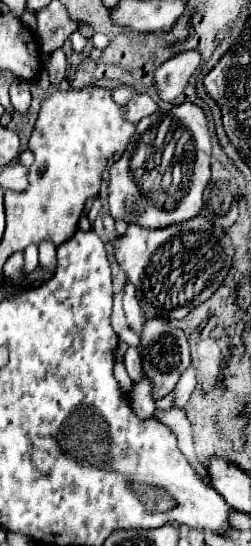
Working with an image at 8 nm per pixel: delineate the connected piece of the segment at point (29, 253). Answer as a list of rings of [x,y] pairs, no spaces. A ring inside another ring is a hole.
[[[29,246],[29,248],[25,250],[25,266],[23,266],[23,274],[29,276],[37,266],[39,266],[39,260],[37,260],[37,246]]]

